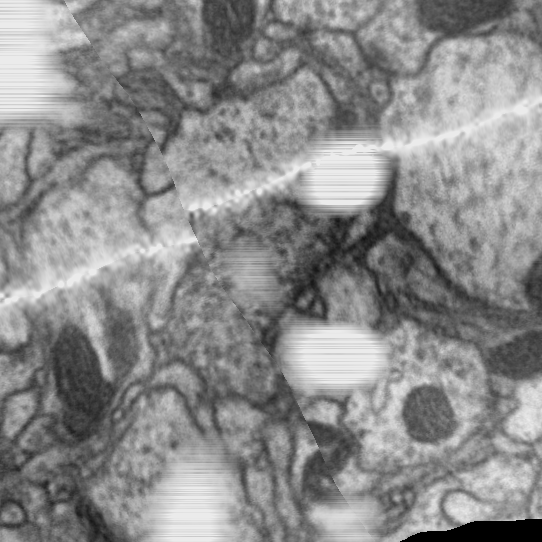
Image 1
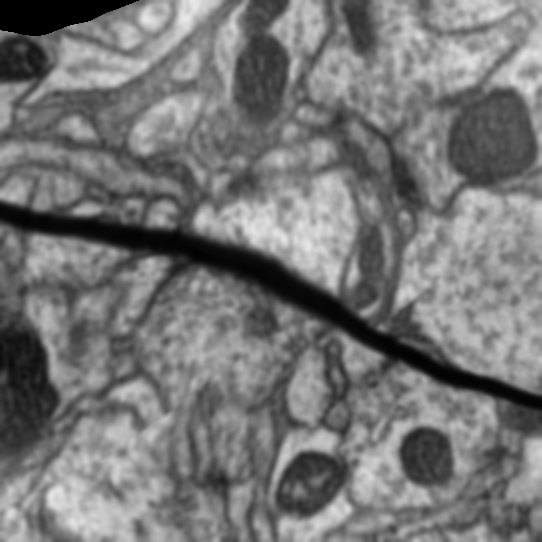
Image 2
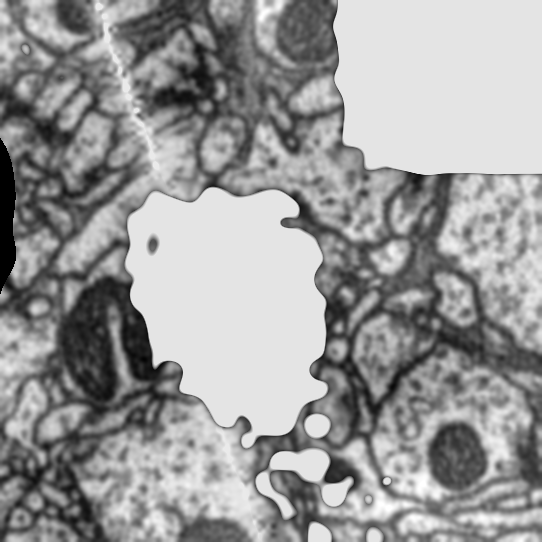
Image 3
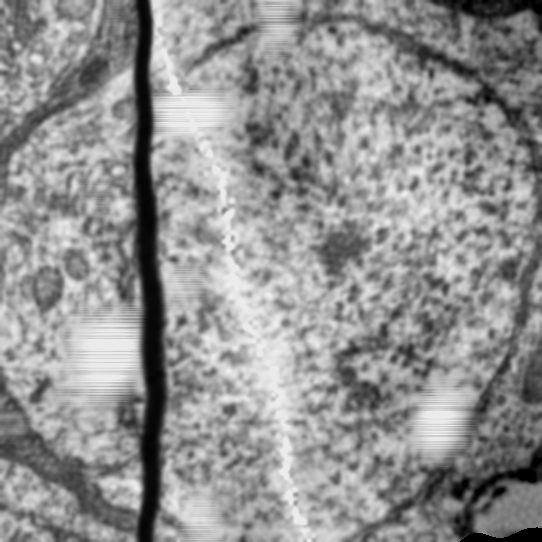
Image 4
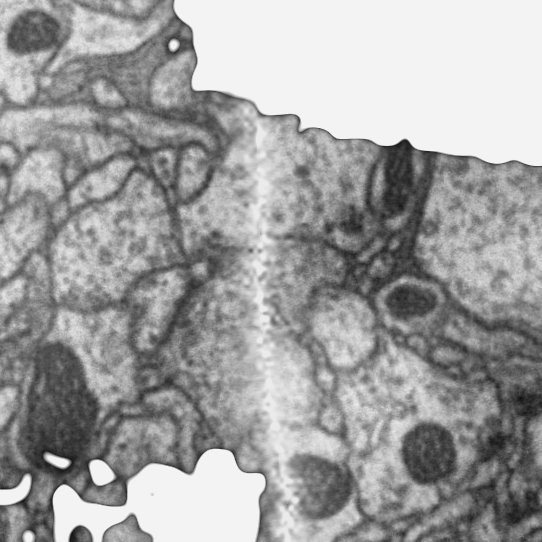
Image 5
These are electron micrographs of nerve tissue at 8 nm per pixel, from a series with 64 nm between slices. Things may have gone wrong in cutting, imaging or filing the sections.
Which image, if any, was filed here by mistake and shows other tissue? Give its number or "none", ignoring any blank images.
4

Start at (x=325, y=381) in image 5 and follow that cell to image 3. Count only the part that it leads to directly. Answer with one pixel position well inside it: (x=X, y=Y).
(x=337, y=349)

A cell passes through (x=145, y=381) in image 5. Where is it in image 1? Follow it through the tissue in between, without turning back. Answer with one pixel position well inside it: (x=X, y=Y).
(x=165, y=354)

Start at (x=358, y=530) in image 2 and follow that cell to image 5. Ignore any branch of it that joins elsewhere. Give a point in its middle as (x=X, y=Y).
(x=370, y=534)

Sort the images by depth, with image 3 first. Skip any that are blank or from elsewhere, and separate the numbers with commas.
3, 1, 2, 5

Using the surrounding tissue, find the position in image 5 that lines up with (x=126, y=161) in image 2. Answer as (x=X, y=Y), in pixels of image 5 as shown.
(x=150, y=116)

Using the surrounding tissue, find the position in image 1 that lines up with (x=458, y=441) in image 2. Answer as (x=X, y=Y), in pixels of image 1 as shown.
(x=452, y=392)

